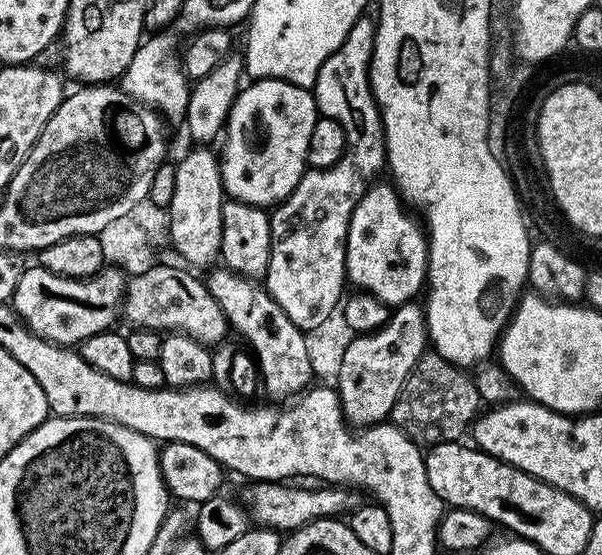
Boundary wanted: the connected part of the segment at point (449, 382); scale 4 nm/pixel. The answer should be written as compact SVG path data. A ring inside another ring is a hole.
M427 352L416 360L404 380L389 421L400 427L419 447L429 448L441 442L459 441L462 433L471 429L482 405L473 377L463 367L444 360L444 356Z

